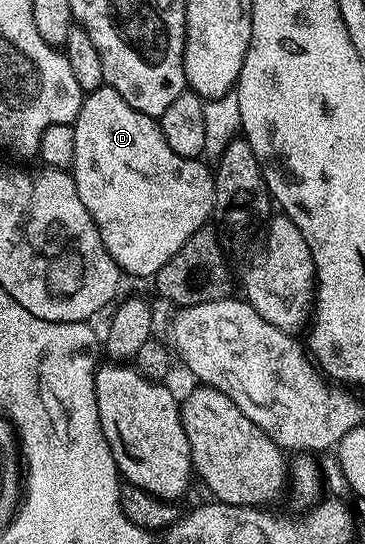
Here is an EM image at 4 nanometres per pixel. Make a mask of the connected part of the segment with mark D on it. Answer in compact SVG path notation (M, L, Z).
M107 85L100 86L98 90L90 90L82 97L77 118L71 125L75 132L75 160L71 173L75 180L75 188L79 192L79 200L83 200L83 208L87 208L87 212L91 212L91 220L95 220L95 228L99 228L99 236L103 240L107 252L111 252L119 269L126 275L134 274L137 278L152 279L159 272L159 268L163 268L163 264L167 264L167 260L171 260L171 256L175 256L175 252L179 252L179 248L183 248L183 244L187 244L187 240L191 240L193 233L210 221L209 213L215 210L213 170L205 167L204 161L196 158L184 158L171 152L171 144L167 144L167 140L163 140L160 121L131 108L131 104L127 104L127 100L123 100L123 96L119 96L119 92L115 92Z

